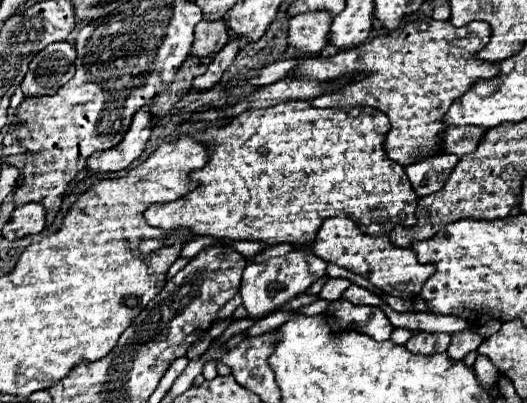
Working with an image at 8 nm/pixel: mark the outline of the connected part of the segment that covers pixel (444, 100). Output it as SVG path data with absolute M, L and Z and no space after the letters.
M424 19L424 21L412 21L404 25L402 29L386 35L386 37L376 37L370 43L358 45L348 51L340 51L334 57L310 57L304 59L294 75L302 79L318 79L318 81L328 81L336 79L340 75L350 75L350 73L368 73L362 81L352 81L344 89L336 93L326 93L314 101L310 101L314 107L340 107L340 109L350 109L350 107L374 107L382 113L388 115L392 123L392 131L386 135L384 149L390 159L400 163L402 167L408 167L412 163L418 163L426 157L442 155L440 151L440 131L446 131L448 125L444 125L444 115L448 113L448 107L462 95L464 89L472 87L474 83L482 79L494 79L498 75L498 67L492 61L482 61L476 59L476 53L482 51L488 45L488 39L492 35L492 29L484 21L472 21L466 27L454 27L450 21L434 21L434 19Z

